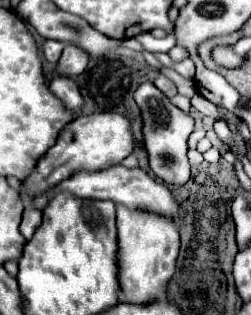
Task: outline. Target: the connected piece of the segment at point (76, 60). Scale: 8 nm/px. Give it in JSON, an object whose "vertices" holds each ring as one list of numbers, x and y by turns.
{"vertices":[[65,46,61,58,55,66,55,74,67,76,67,78,77,78,79,74,85,72,87,62,89,62,89,56,83,50,79,50,75,46]]}

